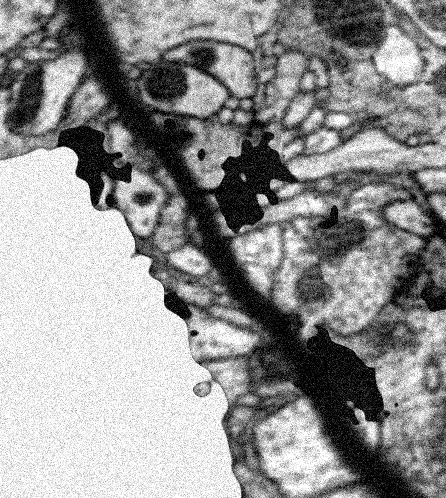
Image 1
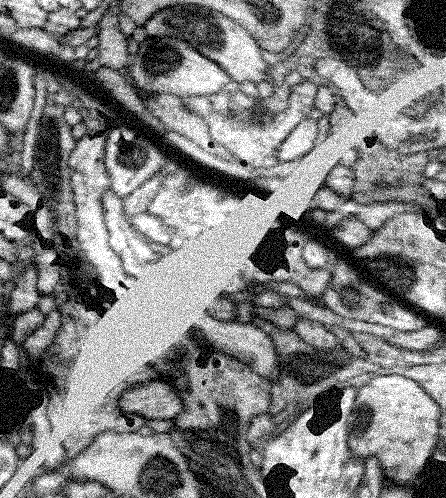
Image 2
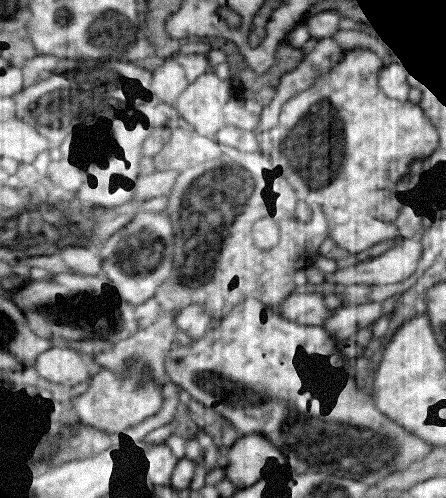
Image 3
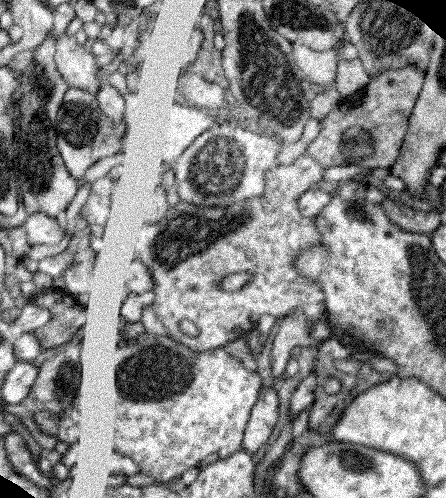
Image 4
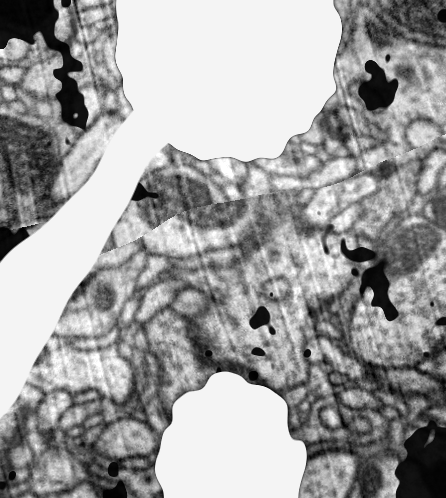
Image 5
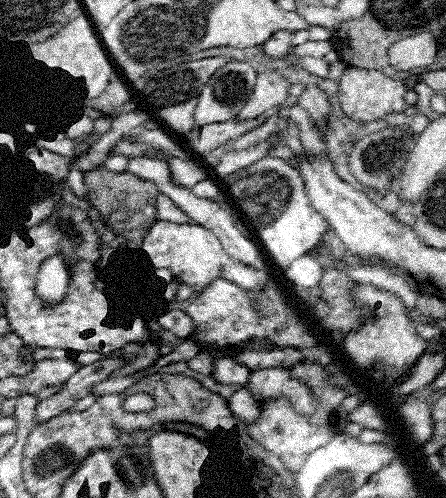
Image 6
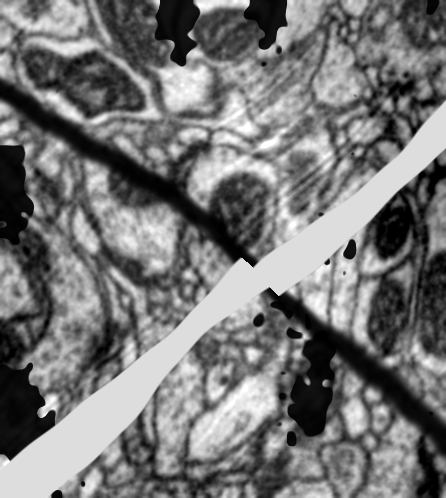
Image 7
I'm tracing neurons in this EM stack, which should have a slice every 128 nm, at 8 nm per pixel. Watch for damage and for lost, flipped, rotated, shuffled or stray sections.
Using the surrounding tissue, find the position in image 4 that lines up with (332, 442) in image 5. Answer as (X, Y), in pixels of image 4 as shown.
(352, 407)

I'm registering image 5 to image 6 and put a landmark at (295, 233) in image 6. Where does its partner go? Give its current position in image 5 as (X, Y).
(166, 230)

